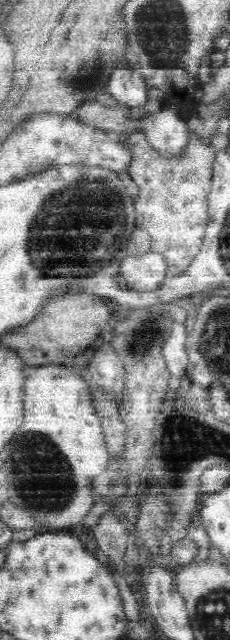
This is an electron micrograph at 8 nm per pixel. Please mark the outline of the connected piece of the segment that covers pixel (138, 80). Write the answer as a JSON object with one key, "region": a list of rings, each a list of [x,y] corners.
{"region":[[[124,65],[114,71],[107,93],[113,95],[119,106],[134,110],[142,109],[148,103],[148,90],[143,77]]]}

